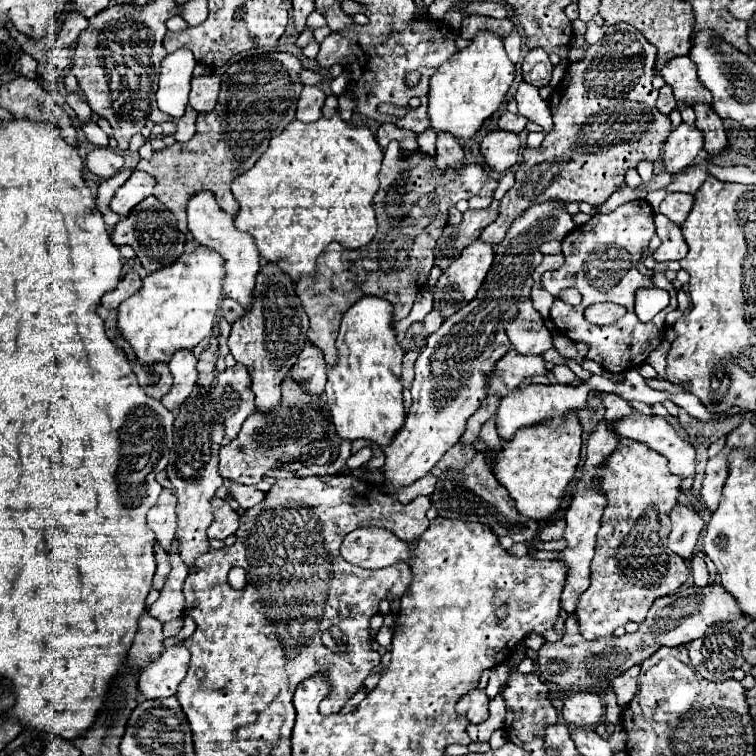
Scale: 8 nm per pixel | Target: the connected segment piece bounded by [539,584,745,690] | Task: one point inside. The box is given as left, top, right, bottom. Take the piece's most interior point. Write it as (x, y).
(678, 619)

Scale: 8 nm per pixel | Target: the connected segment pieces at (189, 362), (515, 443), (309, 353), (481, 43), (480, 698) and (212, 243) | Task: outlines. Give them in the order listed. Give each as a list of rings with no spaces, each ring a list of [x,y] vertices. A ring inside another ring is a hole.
[[[177,350],[177,354],[173,354],[173,358],[169,360],[169,370],[173,374],[173,386],[161,402],[165,408],[173,410],[181,402],[185,402],[185,398],[189,398],[189,394],[193,392],[193,388],[197,384],[197,358],[195,358],[195,354],[191,350]]]
[[[575,414],[563,420],[551,420],[539,426],[519,430],[493,462],[493,472],[509,496],[517,502],[519,514],[537,522],[551,518],[563,502],[567,484],[571,482],[581,452],[581,424]]]
[[[307,342],[295,366],[291,368],[291,378],[301,382],[307,388],[307,392],[321,396],[327,382],[325,370],[327,370],[327,364],[323,360],[321,348],[317,348],[313,342]]]
[[[489,30],[477,32],[471,44],[447,62],[443,62],[429,82],[429,120],[431,128],[437,132],[451,132],[459,140],[471,138],[485,118],[489,118],[501,102],[515,78],[515,66],[509,60],[503,38],[491,34]]]
[[[471,690],[457,702],[457,714],[465,716],[469,722],[483,722],[487,720],[487,694],[483,690]]]
[[[207,190],[205,192],[197,192],[189,198],[187,202],[187,226],[189,226],[189,232],[193,234],[195,242],[197,244],[203,244],[203,246],[209,246],[211,250],[219,252],[225,260],[225,268],[227,268],[227,278],[225,278],[225,294],[233,300],[237,300],[243,308],[247,308],[251,304],[251,298],[253,298],[253,286],[255,286],[255,276],[261,268],[259,264],[259,250],[253,242],[253,238],[245,232],[239,232],[235,226],[233,226],[233,216],[231,214],[225,214],[213,194],[209,194]]]

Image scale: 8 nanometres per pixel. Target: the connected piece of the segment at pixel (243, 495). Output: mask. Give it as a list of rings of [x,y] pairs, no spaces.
[[[227,482],[227,490],[241,508],[253,508],[265,498],[265,494],[259,492],[255,486],[241,486],[239,482]]]

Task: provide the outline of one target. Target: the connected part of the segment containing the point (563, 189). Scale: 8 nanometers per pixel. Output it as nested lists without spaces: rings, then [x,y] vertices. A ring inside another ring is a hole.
[[[621,22],[607,30],[607,42],[589,46],[583,60],[569,64],[567,74],[549,98],[553,130],[545,136],[539,148],[527,148],[523,152],[523,162],[519,164],[523,170],[515,172],[515,186],[507,190],[501,198],[497,220],[481,232],[483,242],[499,244],[505,238],[505,232],[509,230],[511,222],[533,204],[541,204],[547,200],[563,200],[589,202],[591,206],[599,206],[623,184],[623,178],[629,168],[635,168],[641,160],[657,162],[661,158],[661,146],[671,132],[671,120],[655,106],[657,90],[651,86],[655,58],[657,48],[647,42],[637,28]]]

